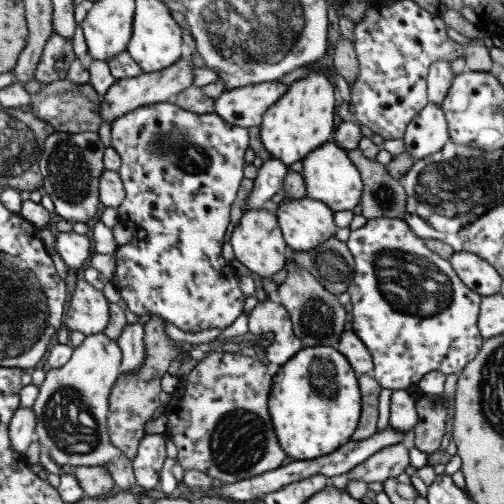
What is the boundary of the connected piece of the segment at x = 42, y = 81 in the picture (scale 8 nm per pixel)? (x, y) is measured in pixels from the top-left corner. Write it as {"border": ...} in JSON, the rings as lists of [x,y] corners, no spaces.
{"border":[[[52,31],[41,50],[41,56],[33,73],[33,80],[43,86],[56,80],[65,79],[67,68],[73,60],[71,40],[65,40],[57,32]]]}

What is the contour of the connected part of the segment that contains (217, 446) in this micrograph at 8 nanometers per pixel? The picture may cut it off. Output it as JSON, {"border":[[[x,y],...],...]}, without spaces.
{"border":[[[221,350],[198,355],[198,358],[199,361],[187,376],[178,379],[175,390],[164,406],[163,415],[167,420],[165,434],[175,445],[176,461],[183,470],[193,469],[222,483],[234,483],[281,466],[286,456],[277,443],[268,414],[267,400],[272,373],[267,366],[249,356]]]}

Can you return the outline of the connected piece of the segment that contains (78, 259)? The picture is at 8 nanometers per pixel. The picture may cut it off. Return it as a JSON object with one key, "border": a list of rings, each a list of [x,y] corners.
{"border":[[[55,231],[54,250],[67,265],[68,269],[80,274],[79,268],[83,268],[90,260],[89,249],[91,246],[87,241],[87,236],[76,234],[73,231]]]}

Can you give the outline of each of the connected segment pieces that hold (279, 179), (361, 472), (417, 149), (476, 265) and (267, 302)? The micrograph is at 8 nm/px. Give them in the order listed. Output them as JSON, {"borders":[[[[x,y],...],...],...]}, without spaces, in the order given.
{"borders":[[[[270,158],[257,169],[257,177],[253,180],[252,190],[247,205],[241,210],[258,210],[282,188],[283,180],[290,168],[281,163],[281,160]]],[[[400,442],[385,446],[363,462],[353,466],[347,472],[337,476],[331,476],[328,484],[343,491],[350,480],[363,480],[363,482],[385,482],[389,478],[395,478],[403,473],[406,466],[409,466],[409,453],[407,448]]],[[[427,103],[407,124],[404,136],[405,152],[417,159],[433,155],[450,141],[445,115],[440,103]]],[[[454,252],[448,260],[459,281],[479,296],[499,293],[502,279],[496,269],[472,252]]],[[[273,296],[257,302],[249,311],[247,330],[255,336],[265,336],[271,332],[269,344],[265,346],[265,356],[269,362],[279,366],[302,348],[301,341],[291,328],[289,313]]]]}

